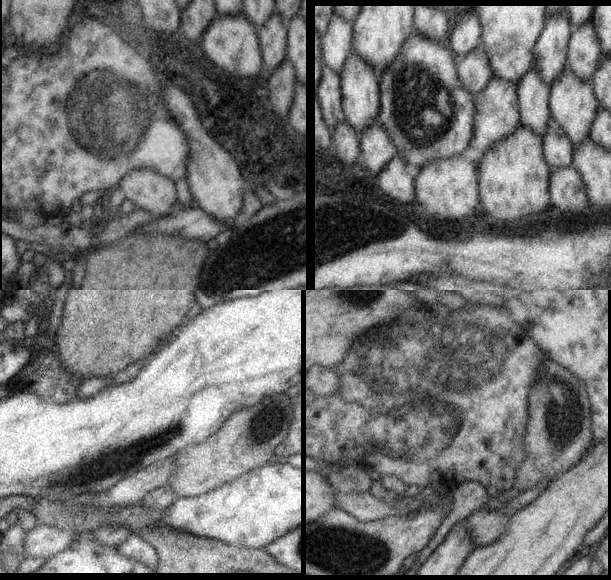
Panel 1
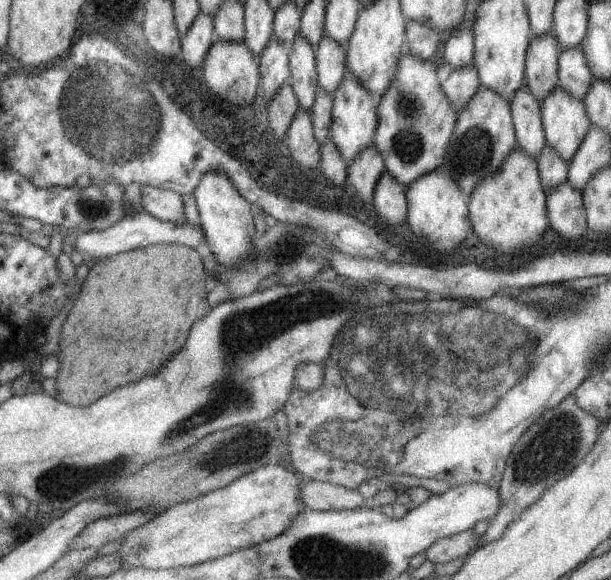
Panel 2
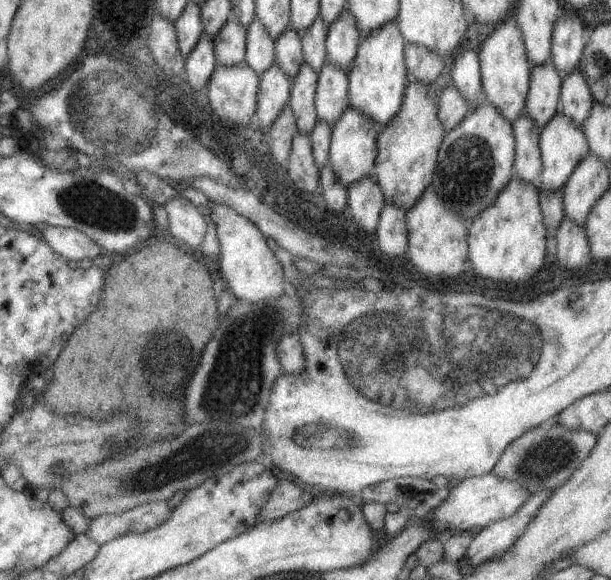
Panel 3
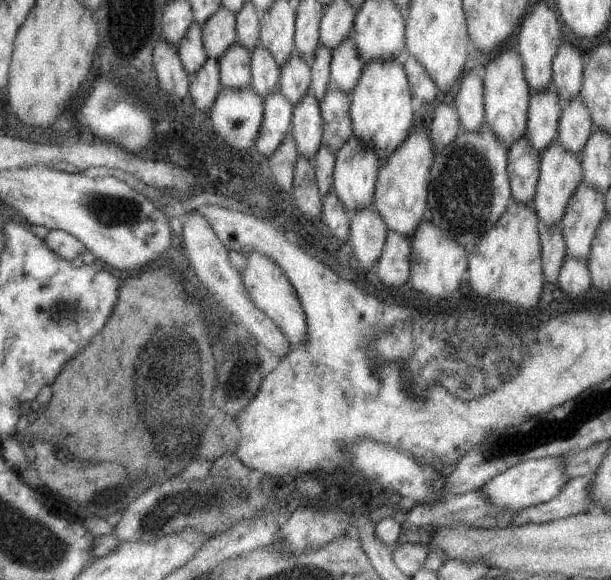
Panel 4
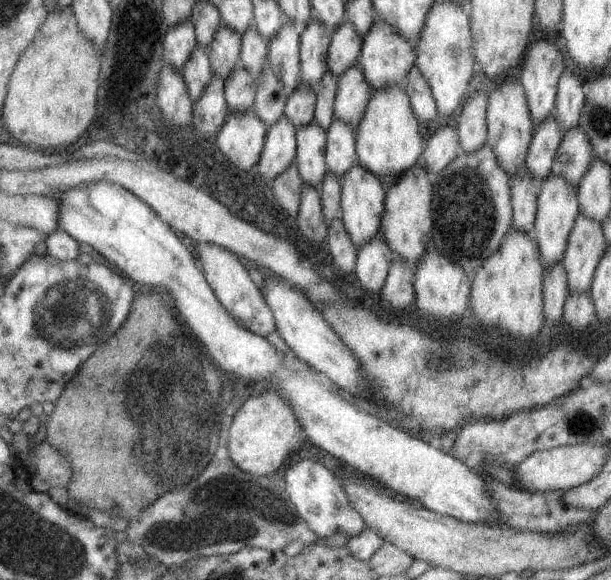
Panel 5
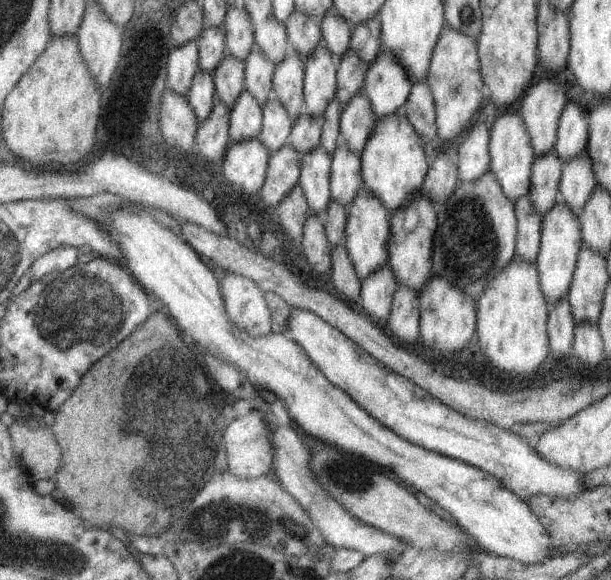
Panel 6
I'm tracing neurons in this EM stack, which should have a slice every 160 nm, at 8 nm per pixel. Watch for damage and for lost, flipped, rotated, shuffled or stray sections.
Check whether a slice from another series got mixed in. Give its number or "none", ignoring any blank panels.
none

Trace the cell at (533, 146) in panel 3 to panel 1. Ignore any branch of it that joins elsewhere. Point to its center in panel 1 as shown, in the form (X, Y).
(534, 93)

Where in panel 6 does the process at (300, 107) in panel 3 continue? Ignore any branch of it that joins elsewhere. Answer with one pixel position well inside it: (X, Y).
(315, 167)

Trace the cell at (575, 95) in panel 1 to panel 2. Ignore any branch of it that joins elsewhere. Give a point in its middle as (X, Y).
(565, 119)

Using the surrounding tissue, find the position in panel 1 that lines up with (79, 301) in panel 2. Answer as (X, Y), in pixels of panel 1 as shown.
(74, 294)

